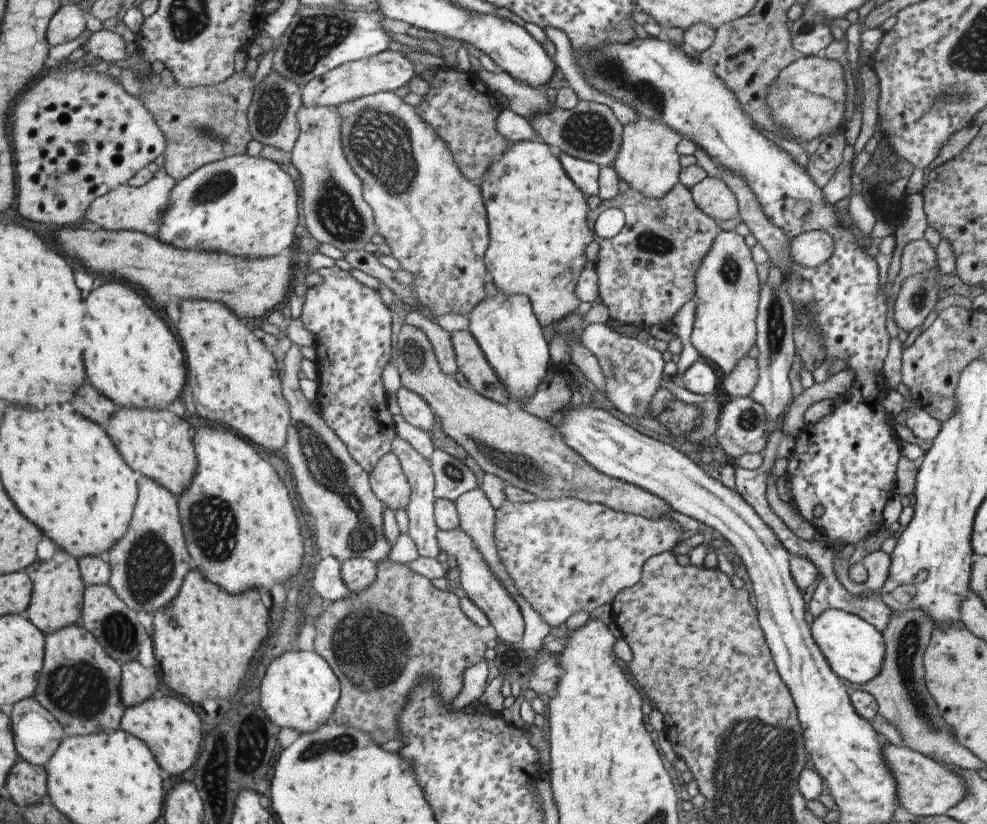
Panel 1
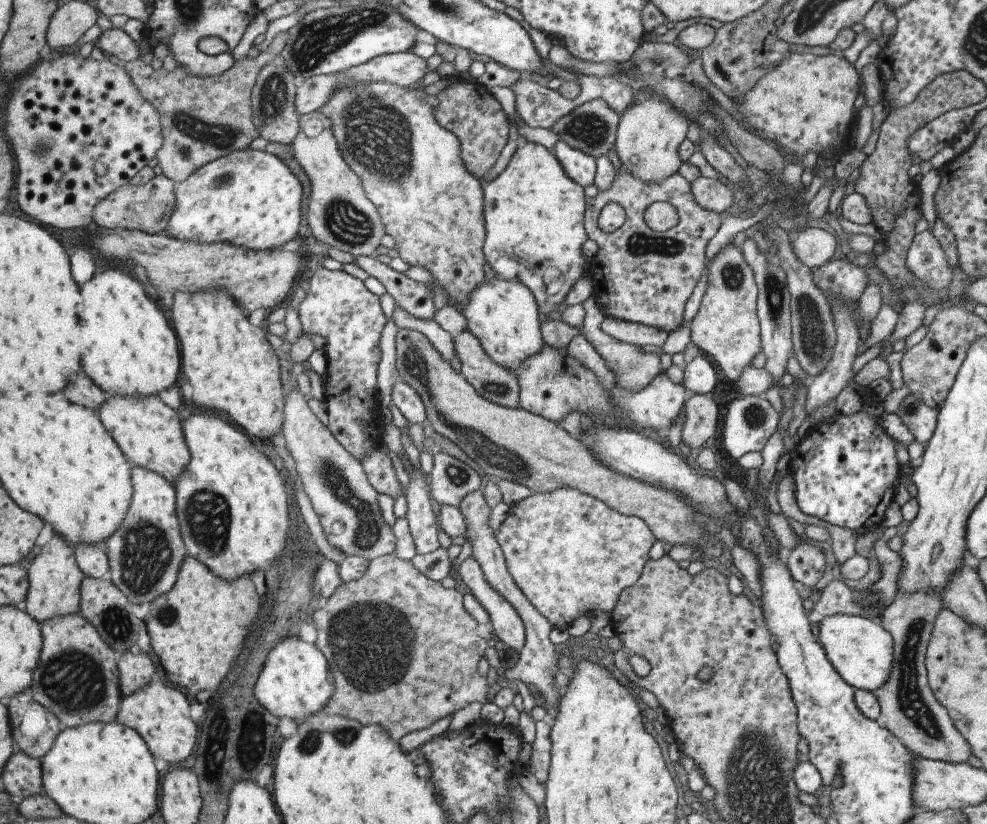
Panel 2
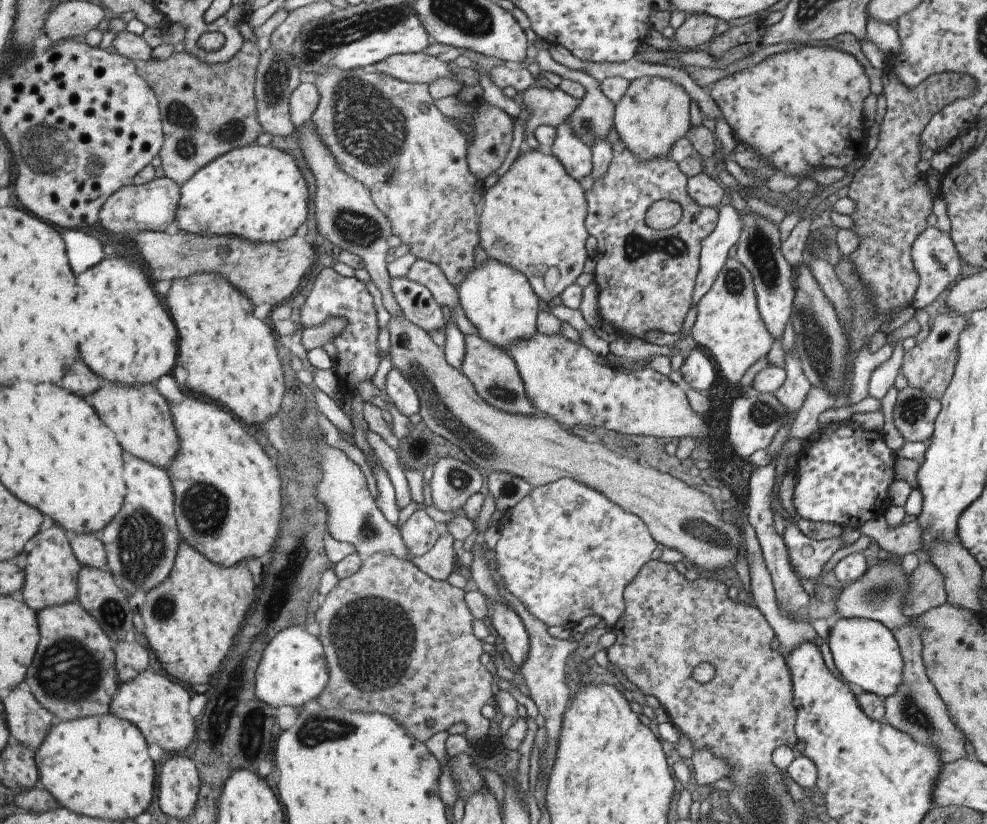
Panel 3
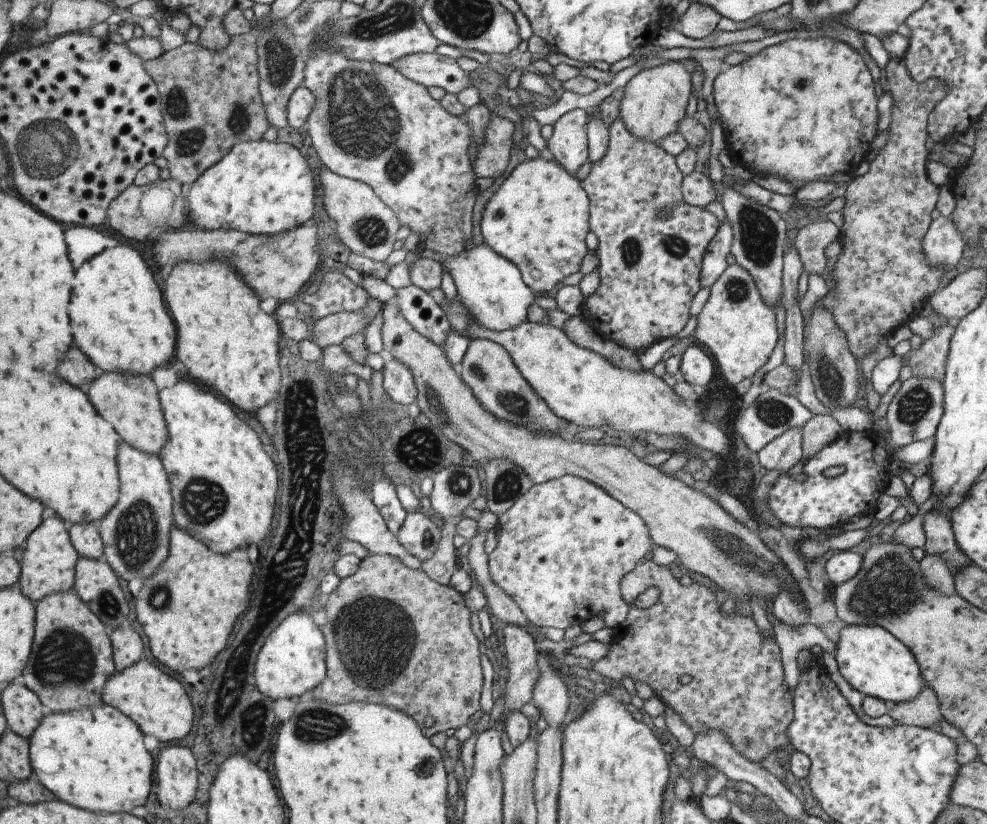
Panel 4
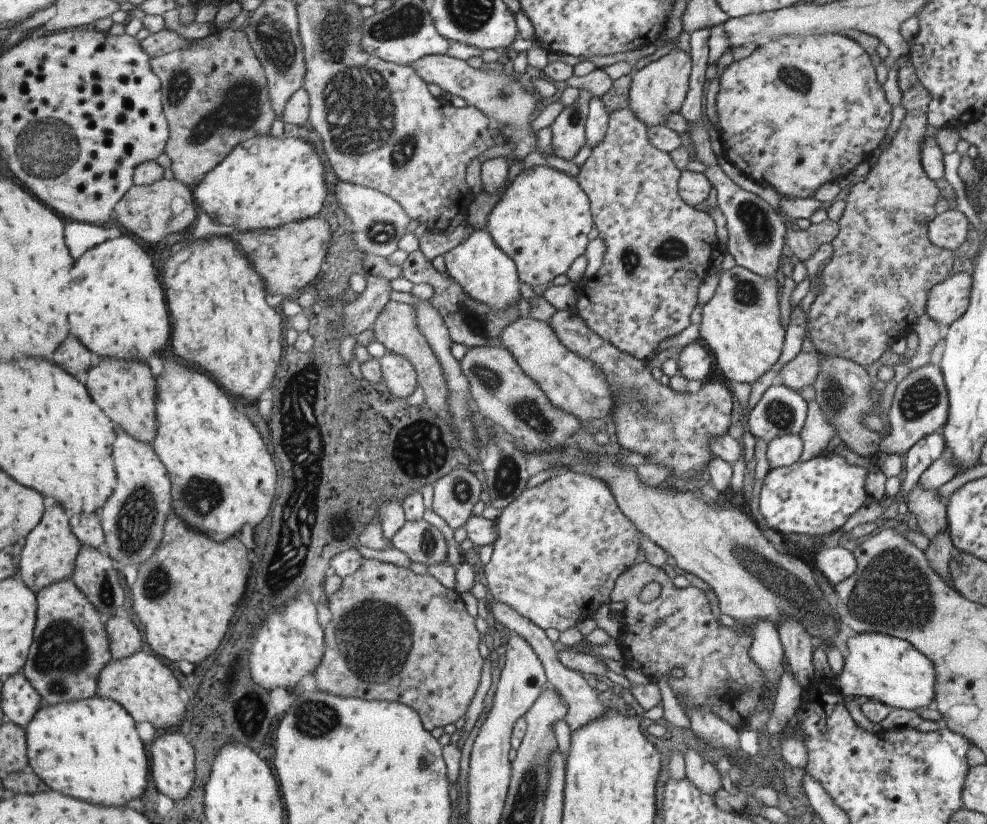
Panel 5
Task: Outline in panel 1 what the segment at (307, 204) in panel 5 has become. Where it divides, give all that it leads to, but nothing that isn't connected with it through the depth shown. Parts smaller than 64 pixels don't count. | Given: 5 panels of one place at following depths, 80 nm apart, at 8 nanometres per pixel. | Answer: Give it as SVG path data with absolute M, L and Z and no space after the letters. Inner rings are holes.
M245 155L227 157L226 159L206 164L187 176L186 179L176 183L176 187L171 191L170 206L162 216L162 227L160 228L157 238L162 239L165 244L173 245L175 248L187 249L190 251L203 251L212 253L227 253L232 257L243 257L245 259L261 259L265 257L276 257L283 251L289 250L296 246L300 235L297 224L299 224L299 192L297 192L297 184L293 182L293 178L281 170L281 166L275 162L260 157L251 157Z

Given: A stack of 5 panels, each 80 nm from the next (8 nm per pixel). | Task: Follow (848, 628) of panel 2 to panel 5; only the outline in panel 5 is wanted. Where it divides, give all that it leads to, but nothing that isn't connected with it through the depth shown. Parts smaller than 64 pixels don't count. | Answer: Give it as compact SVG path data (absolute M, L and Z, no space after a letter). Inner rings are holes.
M853 632L844 642L842 655L843 670L831 680L842 698L861 695L893 708L914 711L933 705L935 673L932 662L907 641L883 633Z

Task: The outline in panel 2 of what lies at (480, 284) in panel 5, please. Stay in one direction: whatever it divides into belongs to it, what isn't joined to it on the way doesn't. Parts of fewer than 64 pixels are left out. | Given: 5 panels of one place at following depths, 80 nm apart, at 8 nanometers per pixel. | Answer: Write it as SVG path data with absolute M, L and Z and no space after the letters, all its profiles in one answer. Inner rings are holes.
M494 276L488 284L482 283L471 291L462 313L466 318L466 330L479 341L485 354L515 376L520 365L543 348L535 299L518 281L504 281Z

